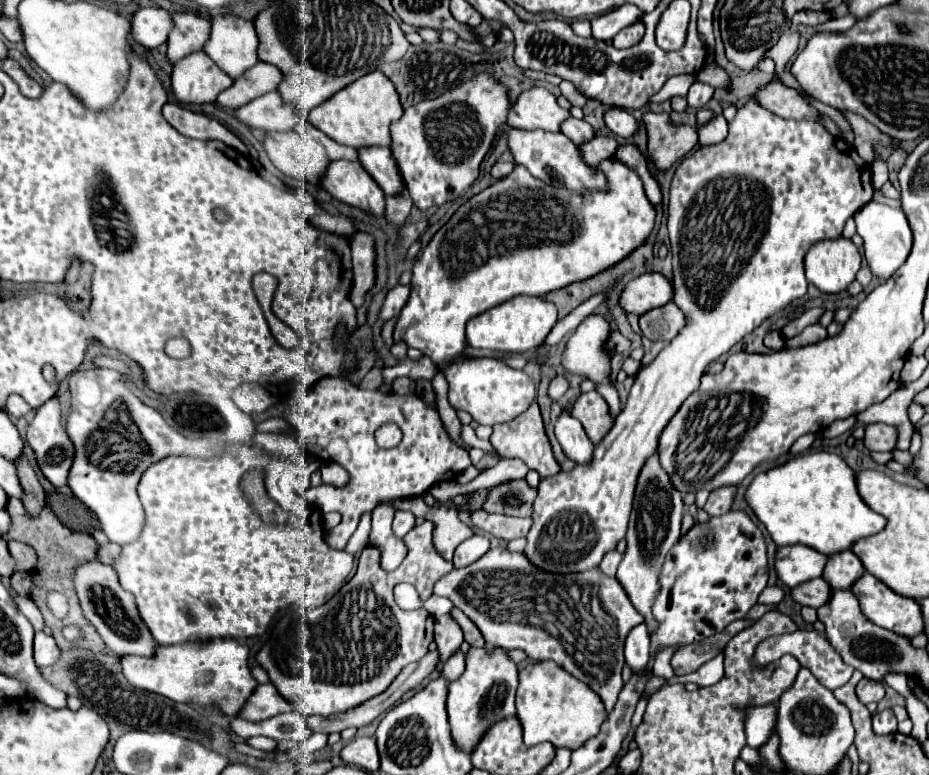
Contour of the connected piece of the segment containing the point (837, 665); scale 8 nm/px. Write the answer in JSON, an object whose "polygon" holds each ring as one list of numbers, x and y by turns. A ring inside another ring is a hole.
{"polygon":[[798,630,798,632,792,632,792,634,772,636,772,638,764,640,764,642,760,644,760,648,756,648,754,660,756,660,758,666,764,666,764,664,768,664,768,662,778,660,778,658,784,656,784,654,796,656,796,660,798,660,804,668,808,668,808,670,816,676,816,680,818,680,822,686,826,686,826,688,832,690,832,692,834,692,836,688,844,686,844,684,852,678,852,672,854,672,852,666,848,666,848,664,844,664,844,660,840,660,840,654,836,654,836,650,830,646,830,642,826,640,826,636,820,634,820,632,816,632,816,630]]}

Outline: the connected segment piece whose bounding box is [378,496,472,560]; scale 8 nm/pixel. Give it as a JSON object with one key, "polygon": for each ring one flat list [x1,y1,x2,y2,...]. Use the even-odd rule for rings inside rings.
{"polygon":[[420,496,412,498,396,498,396,500,384,500,378,504,390,504,398,510,410,510,416,518,430,520,434,524,434,546,438,548,438,554,442,554,444,560,452,560,452,554,456,546,472,536,472,530,458,520,458,514,454,512,454,506,442,504,442,506,426,506]]}

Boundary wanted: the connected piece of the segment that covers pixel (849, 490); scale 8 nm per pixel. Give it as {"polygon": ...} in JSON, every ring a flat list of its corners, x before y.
{"polygon":[[808,451,790,458,784,466,776,466,768,470,766,474,760,474,752,480,748,486,744,500,748,506,754,510,756,518,766,526,768,534,772,540,782,546,782,544,806,544,822,554,832,554,832,552,842,552,852,546,858,538,878,534,884,526,886,520,880,514,874,514,864,500,858,496,856,490,856,478,852,468,836,454,828,451]]}

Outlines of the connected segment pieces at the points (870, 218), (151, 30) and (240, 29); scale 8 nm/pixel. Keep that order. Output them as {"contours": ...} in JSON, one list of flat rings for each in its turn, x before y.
{"contours":[[[872,200,862,210,856,212,854,220,856,220,858,234,864,240,864,254,866,254,872,274,880,278,890,278,892,272,896,272,896,268,900,268,906,262,912,250,912,230,908,226,904,212]],[[140,8,132,18,130,32,140,46,152,50,166,42,170,30,172,30,170,12,162,8]],[[222,14,214,16,210,24,212,32,202,50,232,80,236,80,236,76,260,62,256,56,258,36,250,20,234,14]]]}

